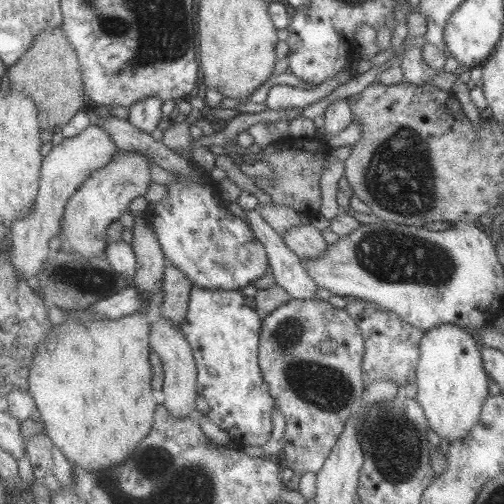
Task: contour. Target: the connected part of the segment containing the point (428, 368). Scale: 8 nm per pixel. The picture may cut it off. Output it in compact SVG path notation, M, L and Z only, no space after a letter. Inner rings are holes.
M447 323L424 331L418 348L420 356L416 365L415 384L417 390L415 400L417 400L417 404L420 404L428 428L436 432L439 438L447 439L449 444L449 442L461 439L469 433L471 427L479 420L481 405L487 397L489 378L482 366L481 346L472 331Z

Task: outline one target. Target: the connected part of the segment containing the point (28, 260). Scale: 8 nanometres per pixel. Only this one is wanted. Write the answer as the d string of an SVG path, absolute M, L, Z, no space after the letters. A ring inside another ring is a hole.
M95 123L87 125L77 136L64 138L60 143L53 145L42 158L40 166L39 190L37 191L33 208L24 218L8 224L11 239L10 262L17 271L18 278L27 280L36 276L44 268L48 259L48 242L60 232L61 218L65 202L86 178L105 166L117 150L111 141L109 133L105 133Z

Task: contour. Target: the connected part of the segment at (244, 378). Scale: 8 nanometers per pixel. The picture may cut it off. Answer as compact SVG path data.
M192 287L185 317L179 328L191 348L191 355L196 365L196 391L205 398L209 410L201 417L207 417L221 430L232 437L241 447L261 446L271 433L271 413L277 404L268 391L267 383L262 379L258 366L258 336L262 315L245 304L245 298L239 290L205 290Z

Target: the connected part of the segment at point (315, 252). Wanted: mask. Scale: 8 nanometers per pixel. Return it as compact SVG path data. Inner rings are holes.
M310 223L291 226L281 234L280 238L300 260L320 258L327 246L320 231Z

